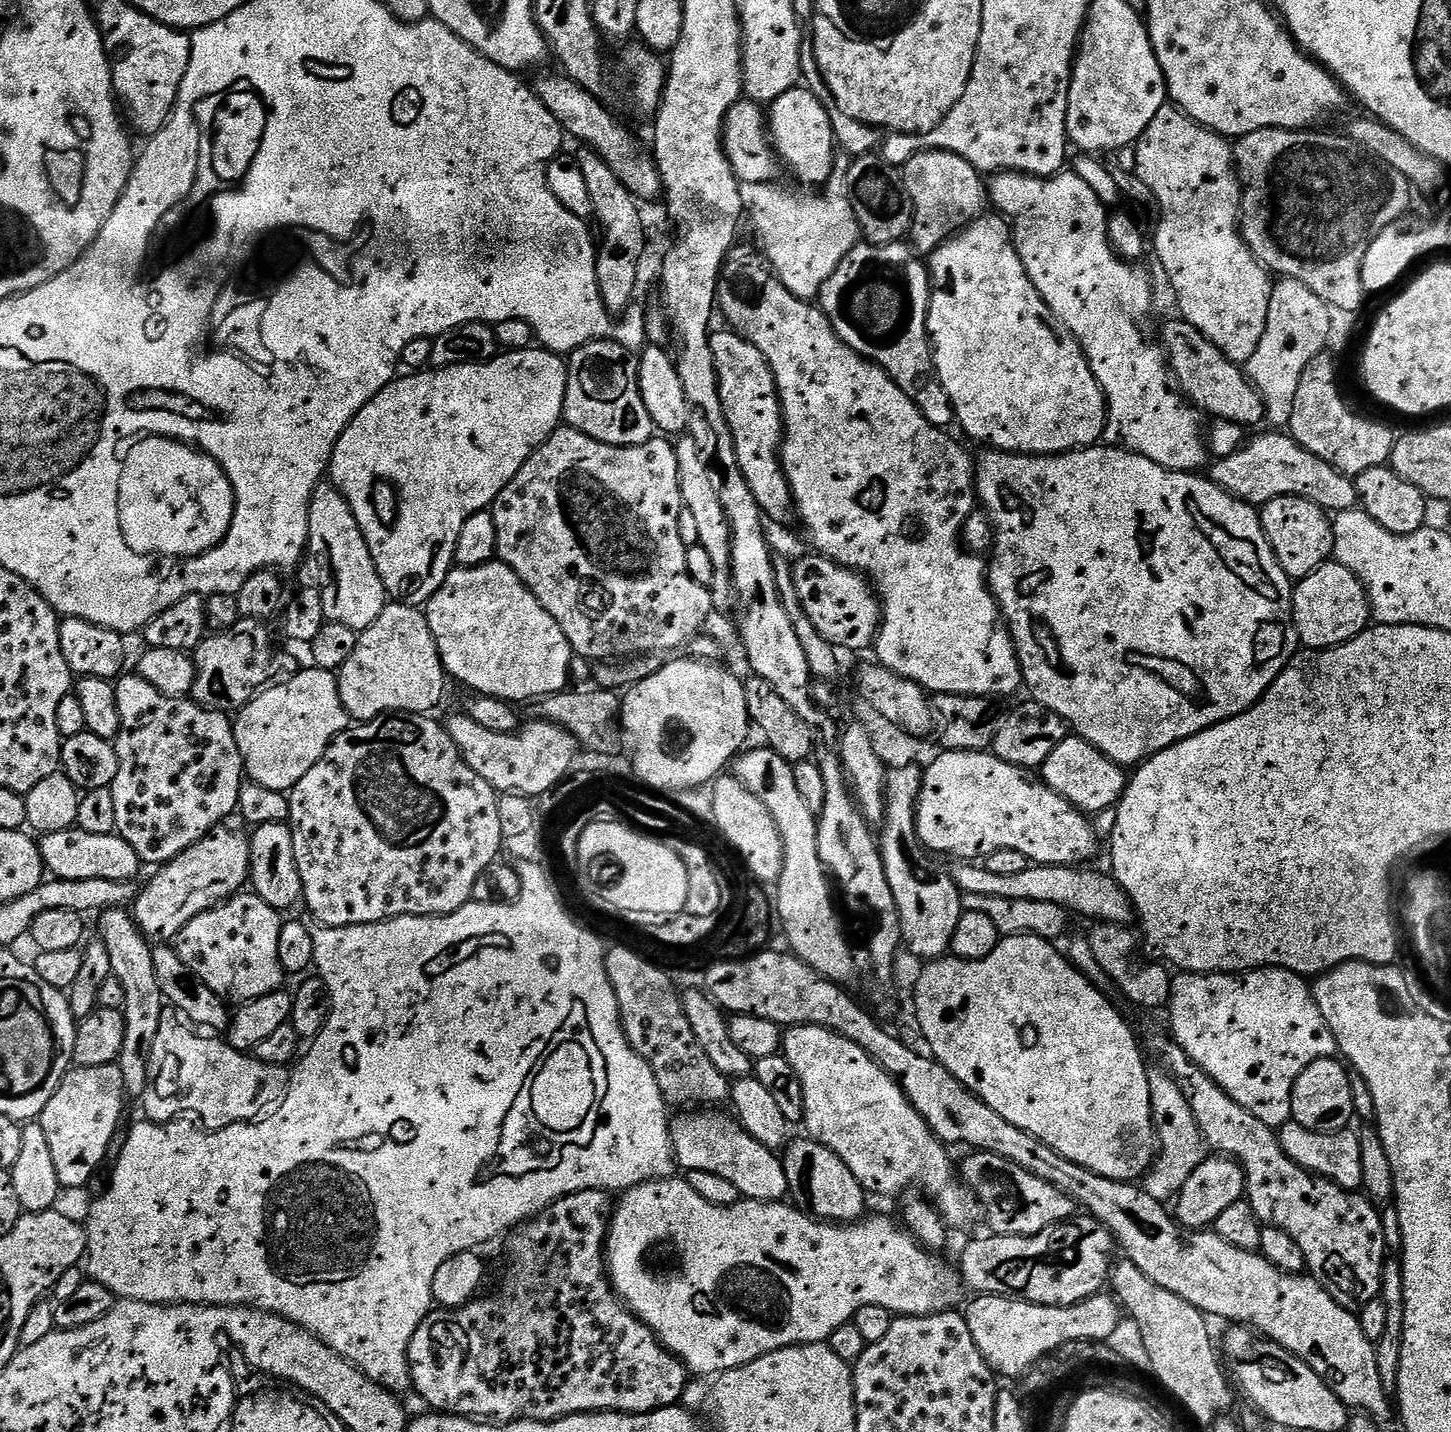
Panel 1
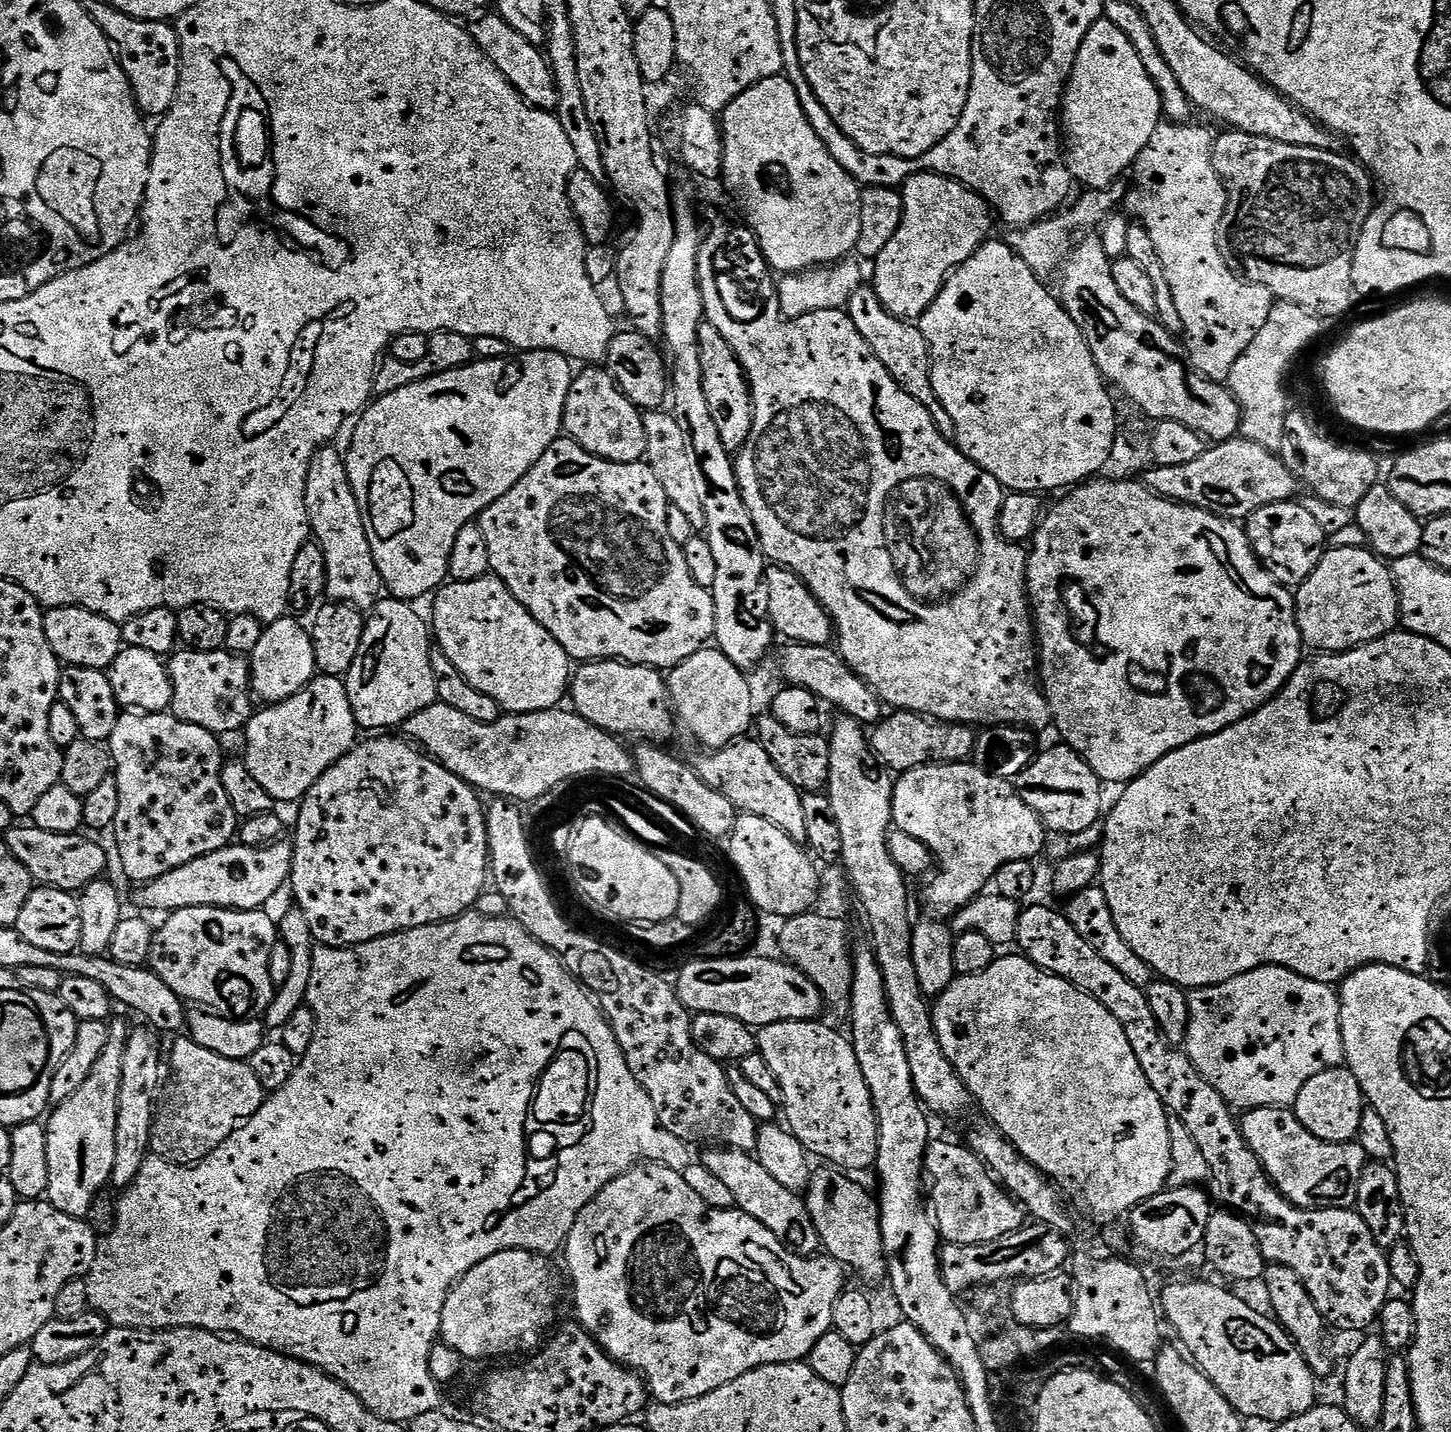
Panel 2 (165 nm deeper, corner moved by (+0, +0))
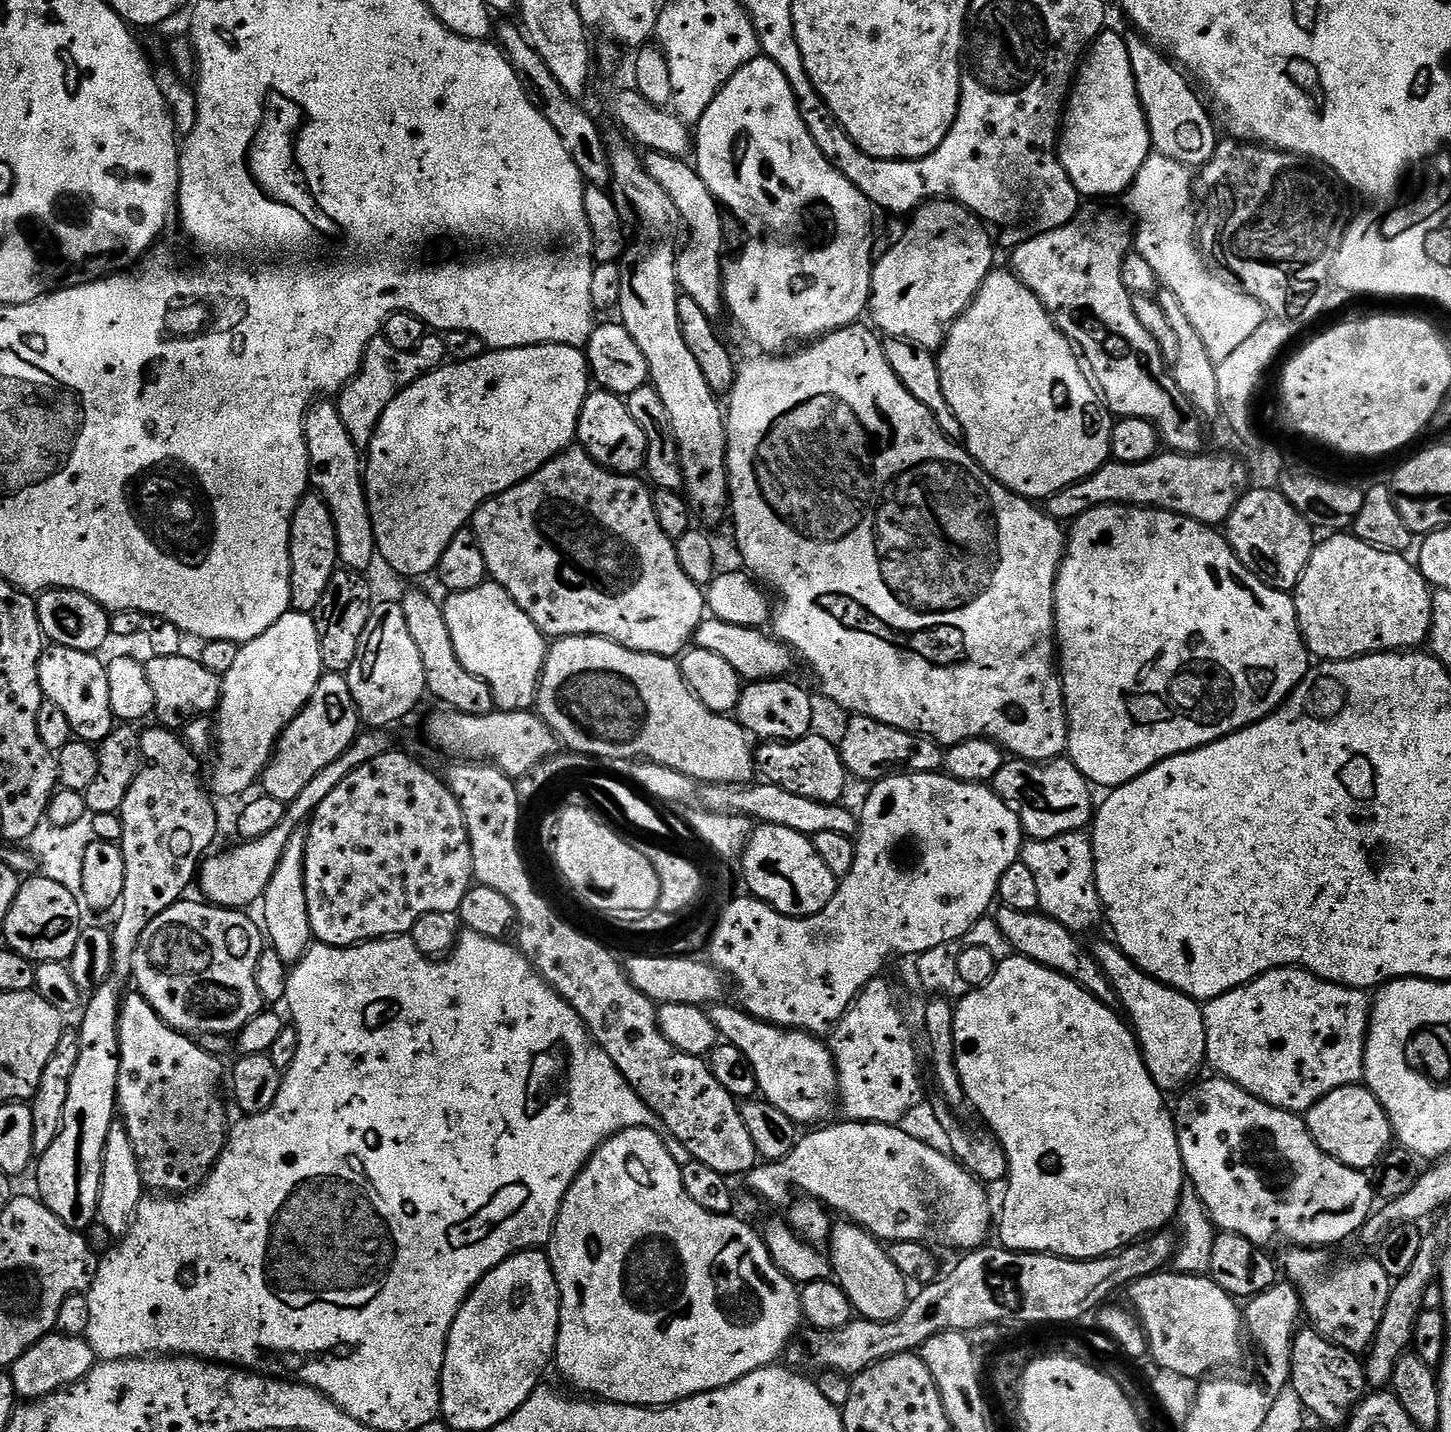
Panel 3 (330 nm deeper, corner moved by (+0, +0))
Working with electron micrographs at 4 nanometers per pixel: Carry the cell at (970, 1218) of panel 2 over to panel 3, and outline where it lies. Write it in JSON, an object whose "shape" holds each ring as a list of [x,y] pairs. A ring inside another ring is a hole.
{"shape":[[[836,1123],[805,1131],[808,1133],[797,1139],[794,1150],[790,1150],[785,1160],[764,1162],[753,1168],[746,1176],[749,1190],[757,1192],[766,1203],[784,1210],[794,1199],[792,1187],[801,1188],[803,1195],[813,1196],[837,1217],[865,1228],[881,1242],[923,1241],[927,1232],[940,1228],[945,1242],[952,1248],[975,1250],[989,1243],[988,1231],[994,1228],[994,1212],[992,1216],[988,1205],[989,1189],[959,1160],[947,1151],[939,1152],[932,1144],[923,1144],[918,1137],[894,1124]]]}

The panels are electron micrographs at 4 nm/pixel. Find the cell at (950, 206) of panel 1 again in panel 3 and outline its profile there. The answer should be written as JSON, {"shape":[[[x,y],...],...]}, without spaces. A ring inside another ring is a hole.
{"shape":[[[955,200],[931,201],[917,208],[909,220],[912,221],[909,222],[904,237],[881,260],[879,257],[875,261],[872,270],[871,323],[885,337],[904,340],[907,344],[916,344],[920,348],[939,350],[943,348],[944,337],[952,329],[954,321],[968,309],[982,282],[993,271],[994,236],[991,236],[993,233],[989,225]]]}

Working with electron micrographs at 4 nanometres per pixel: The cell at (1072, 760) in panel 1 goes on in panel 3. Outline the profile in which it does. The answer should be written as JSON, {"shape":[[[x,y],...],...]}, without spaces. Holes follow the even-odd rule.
{"shape":[[[1067,758],[1047,762],[1009,759],[998,770],[994,787],[1011,808],[1020,816],[1025,837],[1032,840],[1049,840],[1062,834],[1087,829],[1094,819],[1092,804],[1093,785]]]}

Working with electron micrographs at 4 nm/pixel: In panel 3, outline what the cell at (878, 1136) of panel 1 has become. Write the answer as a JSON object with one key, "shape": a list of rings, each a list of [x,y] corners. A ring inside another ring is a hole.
{"shape":[[[720,1002],[713,1007],[716,1009],[711,1009],[710,1015],[721,1037],[738,1046],[738,1050],[750,1058],[750,1066],[754,1066],[758,1078],[759,1095],[769,1104],[778,1106],[778,1110],[782,1110],[782,1114],[790,1117],[797,1126],[816,1126],[831,1121],[832,1111],[838,1108],[840,1091],[831,1047],[825,1041],[823,1044],[819,1035],[766,1024],[744,1011],[743,1007],[735,1007]]]}

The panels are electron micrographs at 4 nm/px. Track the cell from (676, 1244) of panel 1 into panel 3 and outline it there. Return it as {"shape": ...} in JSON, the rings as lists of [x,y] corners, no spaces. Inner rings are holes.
{"shape":[[[652,1126],[627,1128],[609,1136],[600,1145],[600,1150],[588,1159],[588,1165],[581,1170],[560,1203],[556,1227],[546,1248],[560,1287],[560,1337],[556,1343],[554,1368],[566,1379],[572,1380],[574,1387],[581,1388],[584,1391],[581,1393],[591,1394],[604,1402],[638,1404],[642,1408],[667,1408],[669,1404],[677,1404],[691,1396],[730,1386],[738,1382],[738,1378],[759,1368],[775,1365],[784,1347],[791,1342],[792,1335],[802,1325],[800,1288],[789,1276],[782,1274],[782,1270],[778,1270],[763,1235],[755,1232],[746,1221],[739,1220],[736,1214],[720,1216],[698,1206],[698,1202],[686,1194],[681,1161],[672,1157],[671,1150],[664,1145],[665,1137],[661,1136]]]}

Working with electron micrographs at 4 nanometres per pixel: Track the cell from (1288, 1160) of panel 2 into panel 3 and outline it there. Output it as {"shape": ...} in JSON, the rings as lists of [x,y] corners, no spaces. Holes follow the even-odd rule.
{"shape":[[[1219,1074],[1213,1075],[1213,1077],[1213,1080],[1204,1080],[1201,1084],[1199,1082],[1193,1083],[1179,1097],[1181,1100],[1174,1104],[1174,1119],[1187,1183],[1196,1191],[1198,1198],[1202,1198],[1212,1223],[1216,1225],[1217,1229],[1220,1232],[1238,1234],[1242,1238],[1254,1242],[1262,1249],[1267,1249],[1268,1244],[1274,1243],[1275,1240],[1288,1240],[1284,1242],[1302,1248],[1324,1248],[1325,1246],[1332,1246],[1328,1244],[1340,1244],[1343,1240],[1350,1239],[1355,1232],[1357,1235],[1374,1211],[1374,1203],[1372,1204],[1372,1196],[1374,1197],[1373,1181],[1369,1177],[1367,1180],[1364,1177],[1367,1175],[1361,1169],[1346,1166],[1335,1160],[1330,1154],[1326,1154],[1326,1150],[1322,1150],[1318,1146],[1318,1142],[1314,1142],[1303,1115],[1270,1106],[1259,1100],[1254,1094],[1242,1090],[1232,1080],[1225,1080]]]}

